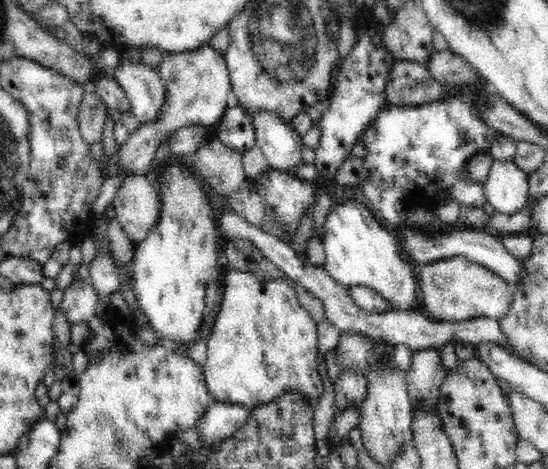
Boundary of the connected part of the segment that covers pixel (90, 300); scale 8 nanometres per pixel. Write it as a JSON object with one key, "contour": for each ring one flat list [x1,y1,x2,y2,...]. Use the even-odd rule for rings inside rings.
{"contour":[[77,275,74,281,63,291,61,304,70,323,84,323,90,321,96,314,98,305,98,290,91,281,80,279]]}

